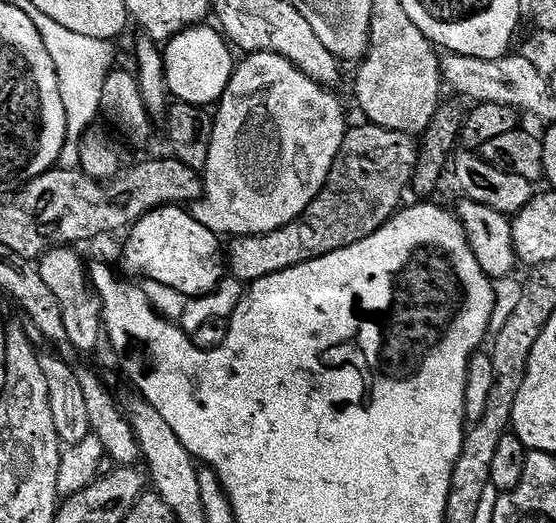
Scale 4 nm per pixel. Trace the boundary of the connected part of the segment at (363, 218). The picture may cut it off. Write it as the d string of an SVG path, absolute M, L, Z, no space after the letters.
M360 124L346 130L339 154L328 172L327 183L303 215L263 236L230 240L227 267L237 281L249 285L269 274L313 261L331 251L346 249L369 238L393 217L402 204L405 189L407 191L412 184L418 142L412 134Z

